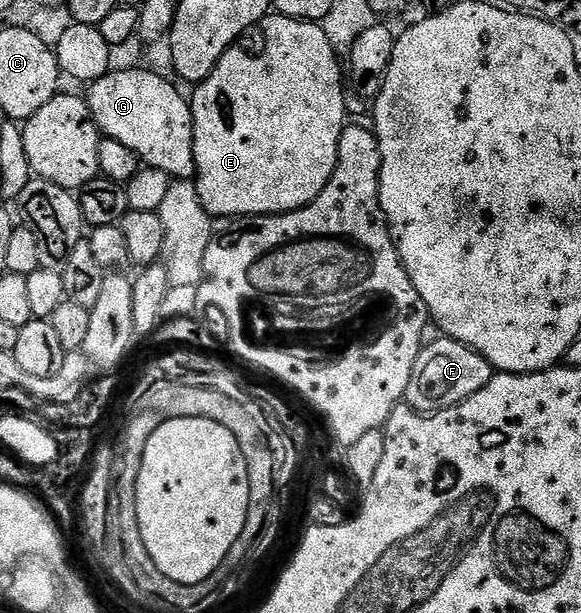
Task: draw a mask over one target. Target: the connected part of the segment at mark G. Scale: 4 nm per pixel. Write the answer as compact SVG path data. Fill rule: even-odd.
M110 69L108 74L95 80L88 87L87 101L89 111L102 135L111 140L119 140L137 154L145 166L159 168L159 172L167 172L170 179L192 179L198 173L193 151L193 108L188 97L184 98L161 74L152 74L149 70L117 70Z

